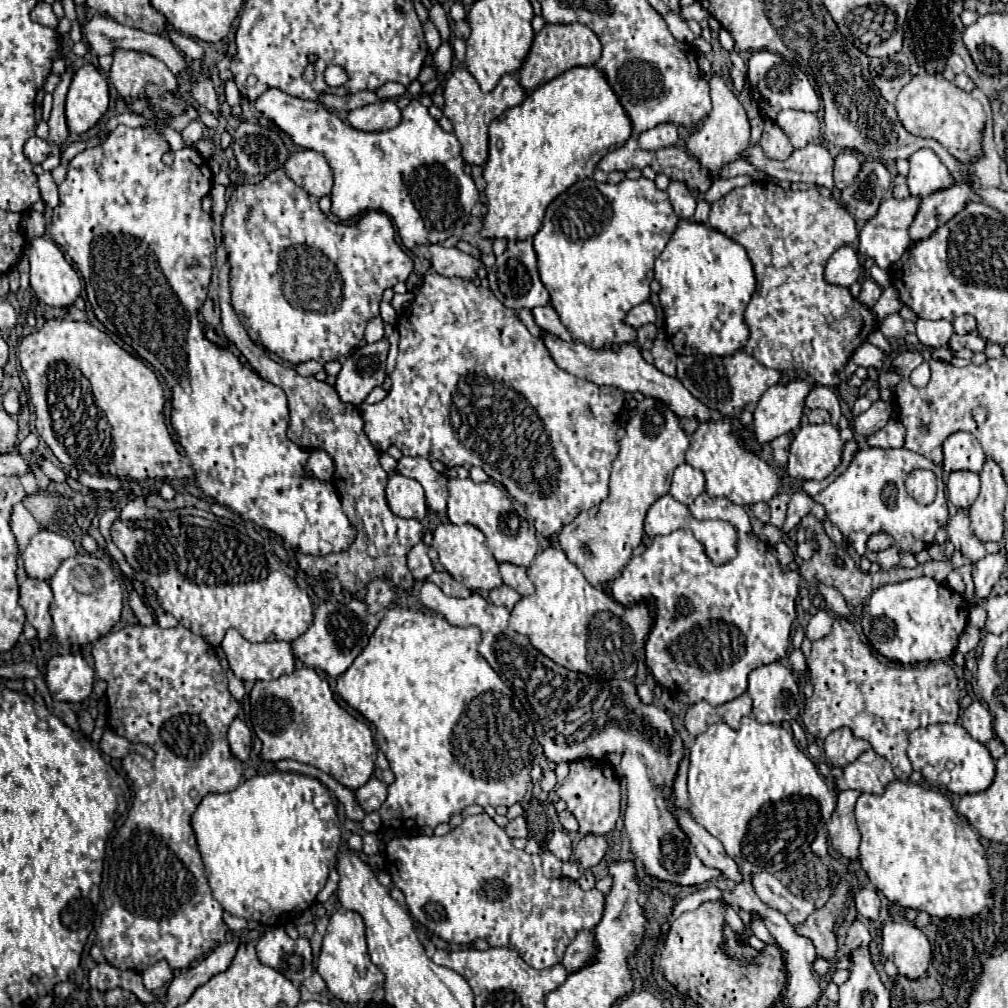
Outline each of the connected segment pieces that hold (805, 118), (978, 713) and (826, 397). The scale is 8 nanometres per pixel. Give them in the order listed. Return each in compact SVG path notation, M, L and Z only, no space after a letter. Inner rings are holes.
M782 110L776 122L786 132L794 148L802 148L820 136L820 122L818 122L818 116L812 112Z
M974 700L962 714L960 724L966 728L966 732L976 740L986 744L994 732L992 732L992 716L984 704Z
M816 384L816 386L808 392L808 396L806 396L806 406L808 406L810 410L814 410L814 408L824 408L824 410L828 410L831 415L832 424L838 426L839 419L842 416L841 407L838 396L836 396L834 391L830 390L828 386Z

